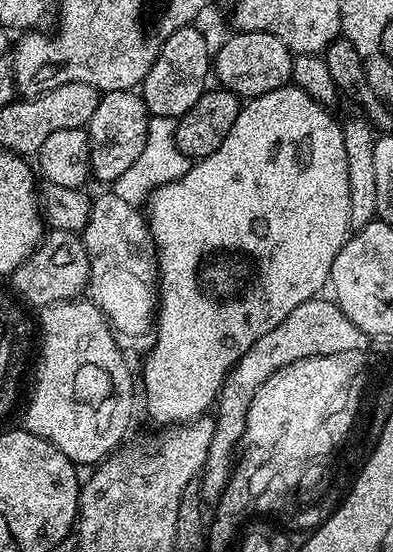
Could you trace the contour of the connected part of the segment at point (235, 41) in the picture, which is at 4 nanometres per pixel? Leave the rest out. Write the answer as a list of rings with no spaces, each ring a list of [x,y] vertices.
[[[234,31],[232,35],[233,37],[218,52],[216,49],[215,55],[211,60],[211,72],[215,80],[217,76],[216,83],[220,87],[226,88],[228,92],[235,93],[239,98],[252,98],[267,94],[271,90],[279,90],[292,81],[294,53],[289,51],[286,44],[279,42],[279,38],[275,38],[275,34]]]

